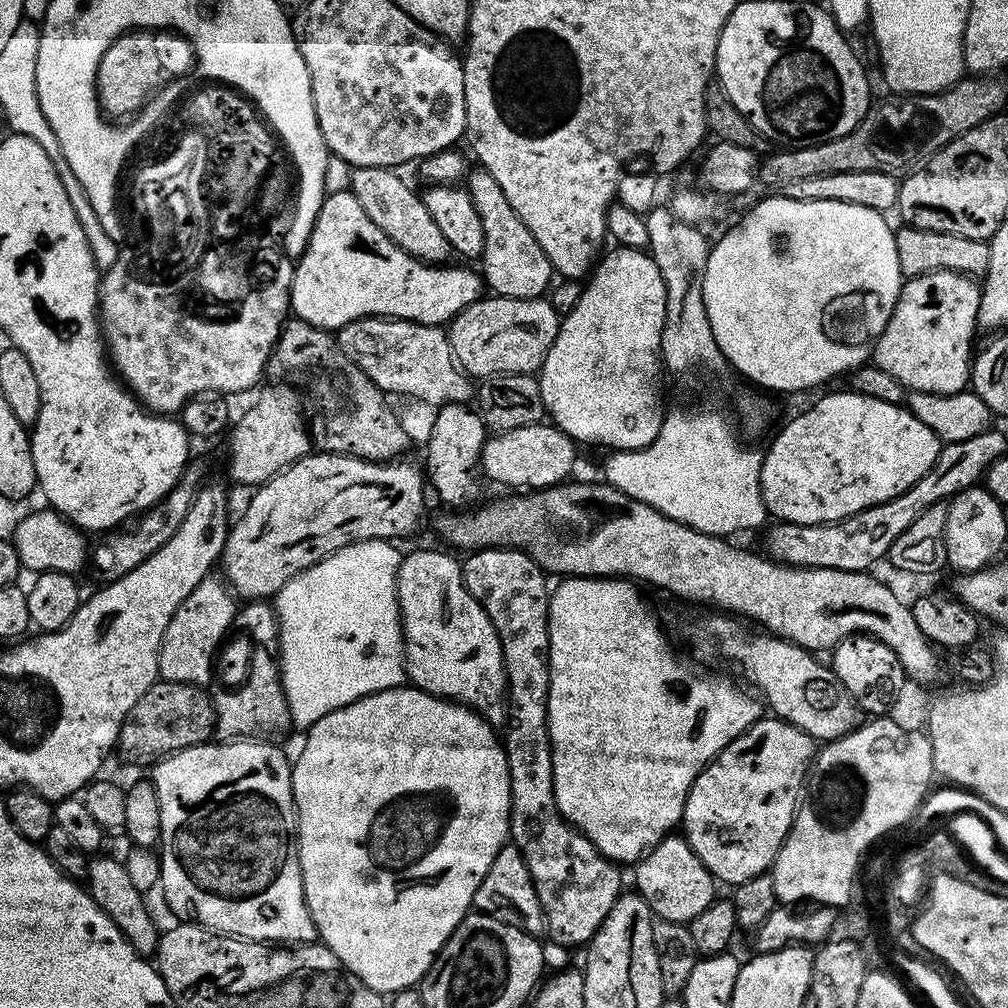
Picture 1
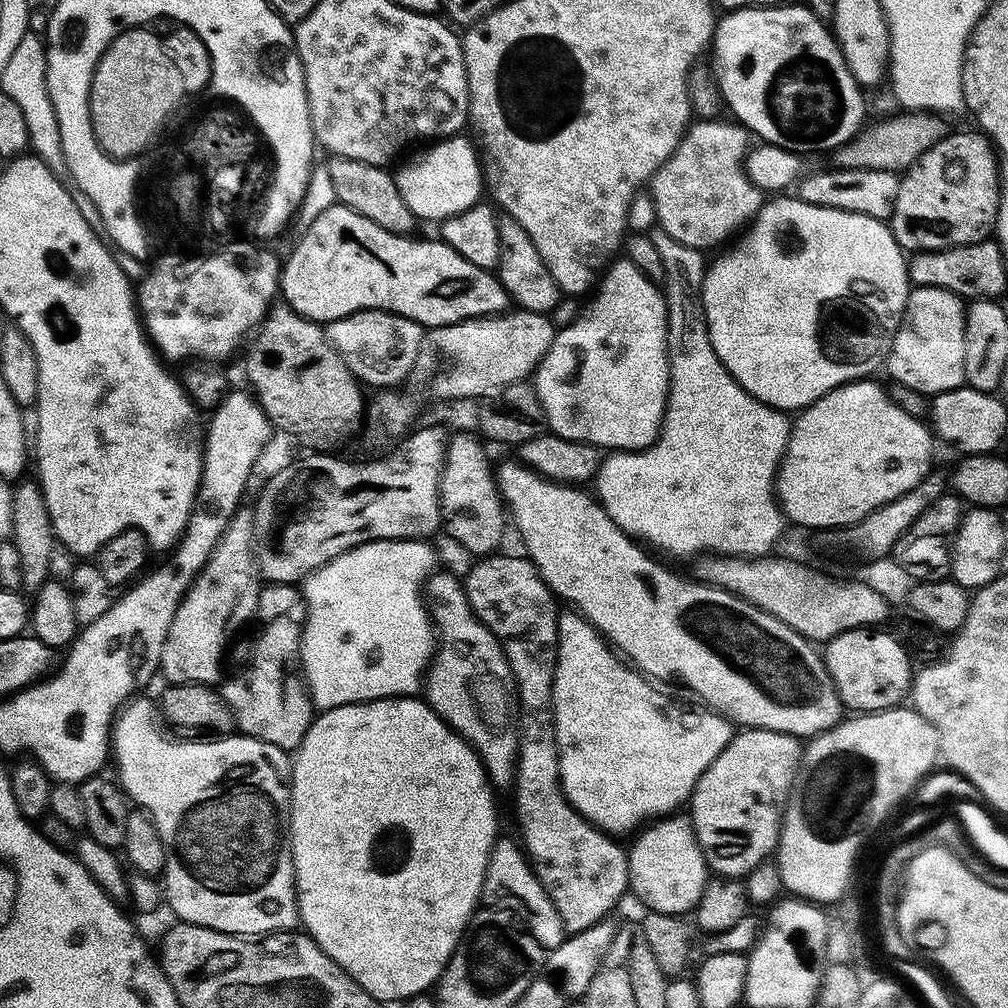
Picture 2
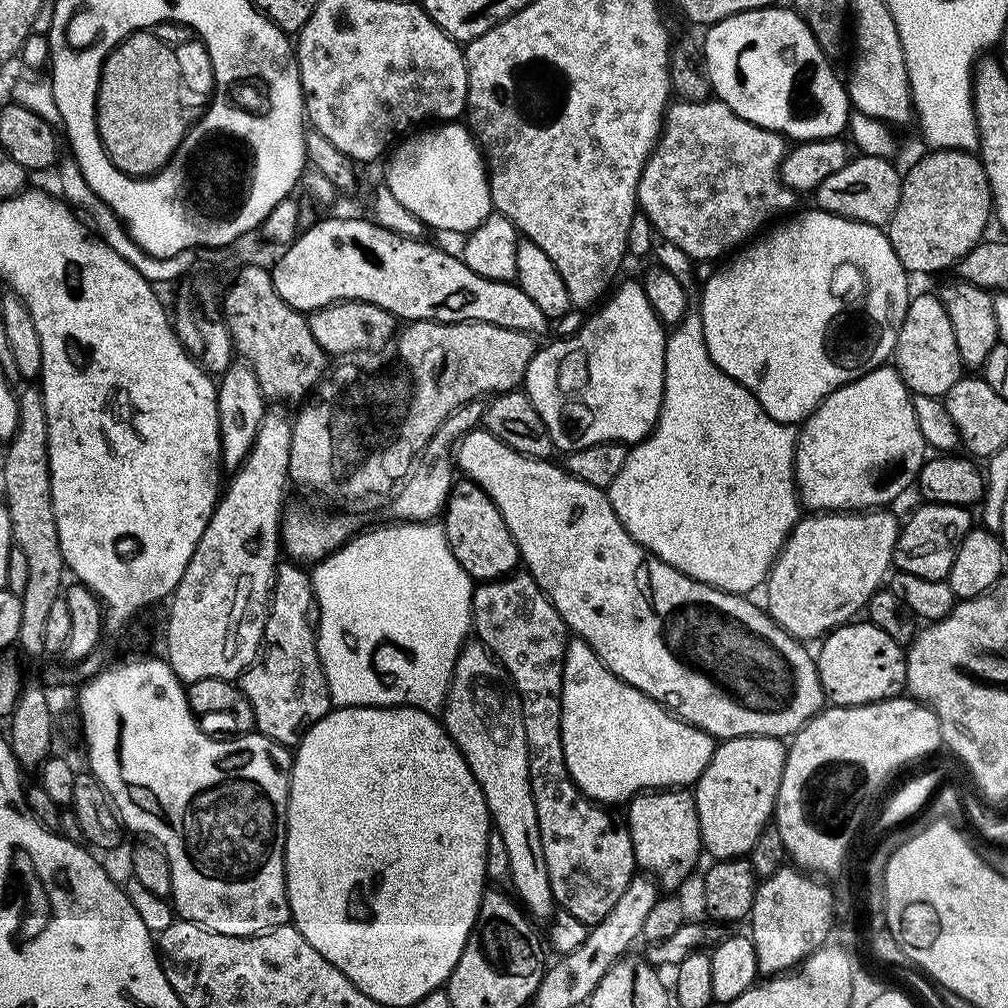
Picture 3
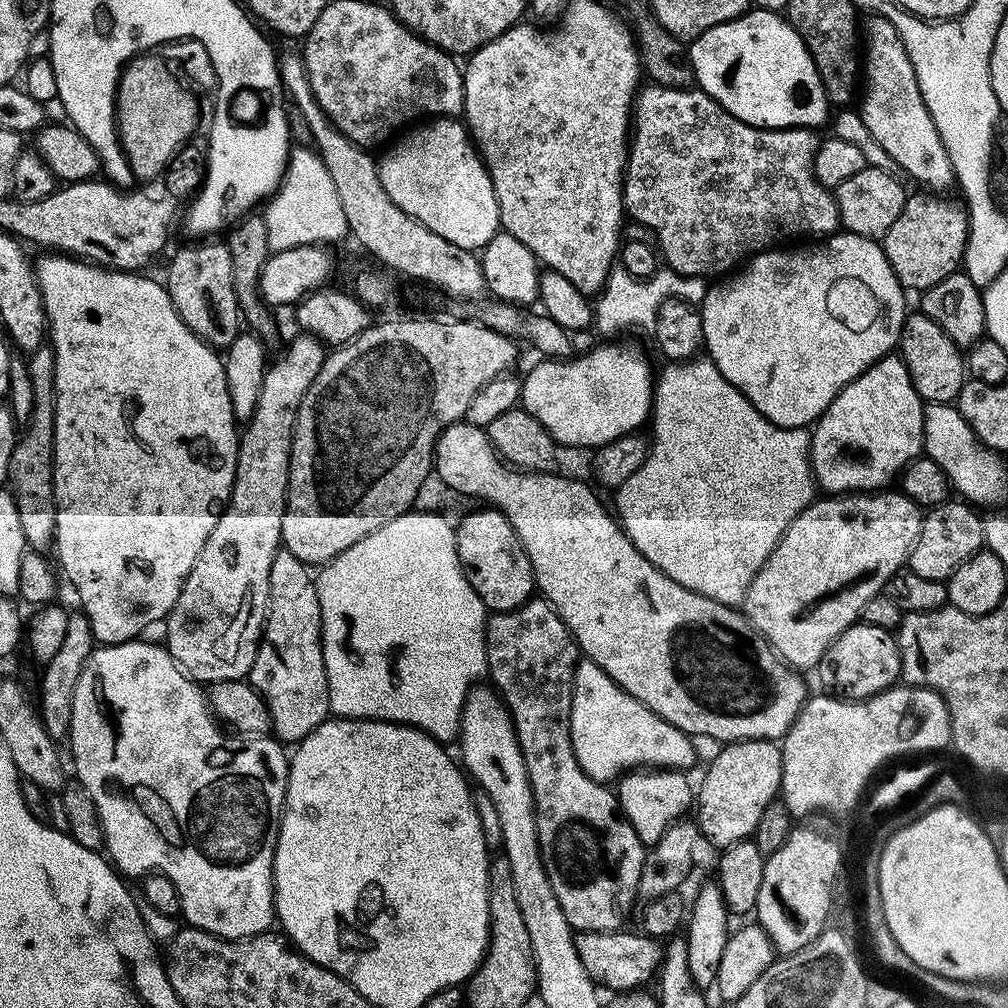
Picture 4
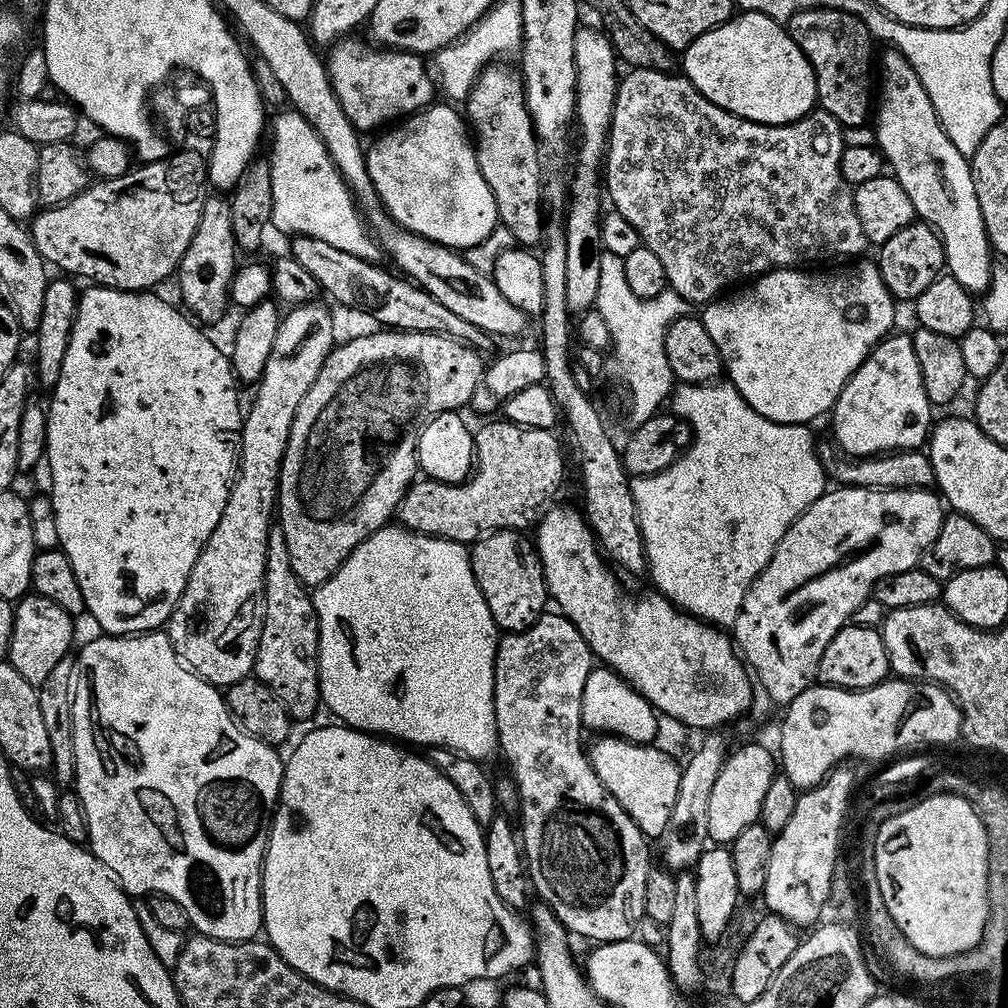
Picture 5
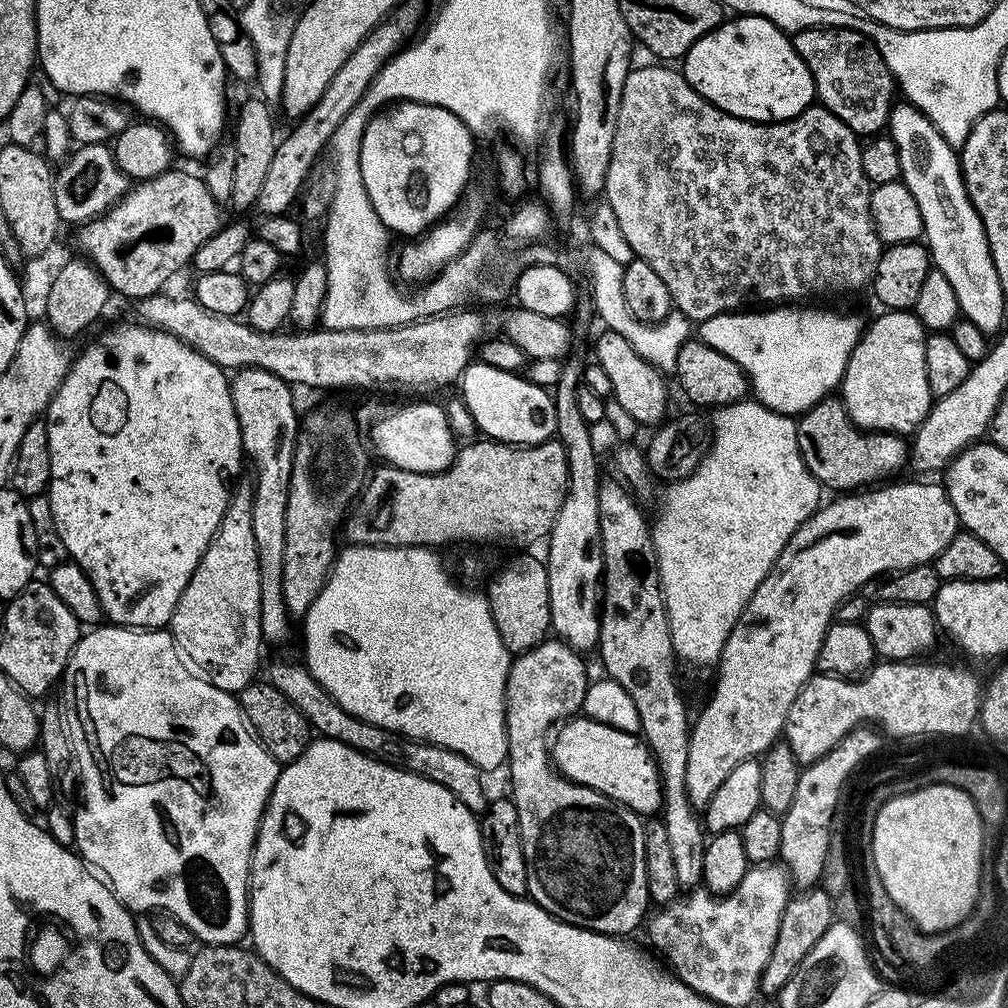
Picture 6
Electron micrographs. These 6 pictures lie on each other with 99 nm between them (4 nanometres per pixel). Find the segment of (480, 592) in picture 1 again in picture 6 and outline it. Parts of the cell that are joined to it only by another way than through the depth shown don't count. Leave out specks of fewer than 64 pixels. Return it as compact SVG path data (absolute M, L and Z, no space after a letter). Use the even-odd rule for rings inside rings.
M545 638L538 646L519 653L513 659L504 695L504 721L508 739L506 769L512 779L510 799L518 810L530 899L546 909L551 916L568 924L589 928L591 932L603 932L605 936L623 937L628 934L624 932L632 932L640 923L640 927L645 923L650 908L641 817L618 801L603 796L598 790L567 780L557 772L550 751L550 733L553 729L561 722L575 717L584 707L590 683L584 660L581 653L559 638Z

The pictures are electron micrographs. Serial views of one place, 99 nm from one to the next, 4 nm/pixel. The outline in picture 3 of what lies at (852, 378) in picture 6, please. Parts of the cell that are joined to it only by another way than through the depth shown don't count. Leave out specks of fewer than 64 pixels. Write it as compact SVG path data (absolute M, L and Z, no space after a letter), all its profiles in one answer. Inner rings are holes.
M881 366L868 372L865 376L860 376L856 380L851 380L838 390L834 390L816 407L807 420L799 425L796 438L796 490L800 498L800 503L805 509L816 514L826 512L843 512L845 510L876 510L881 506L888 506L891 500L896 500L908 487L913 487L914 481L920 475L920 467L924 465L926 459L926 445L924 435L918 430L918 418L914 418L914 406L912 405L913 393L908 391L904 384L904 379L900 373L892 366Z

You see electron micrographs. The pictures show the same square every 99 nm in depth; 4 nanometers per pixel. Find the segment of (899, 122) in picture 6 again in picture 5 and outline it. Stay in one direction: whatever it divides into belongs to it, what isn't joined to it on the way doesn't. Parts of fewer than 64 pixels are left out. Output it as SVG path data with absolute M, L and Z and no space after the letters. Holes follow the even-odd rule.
M888 50L884 57L878 60L878 103L874 108L874 124L876 120L875 147L880 149L891 175L906 190L910 202L914 206L916 216L923 223L929 224L933 232L940 236L944 246L944 263L947 275L958 278L967 292L983 294L988 290L991 280L993 250L988 242L984 229L982 210L978 206L978 194L974 194L974 178L969 157L963 156L946 138L946 130L942 130L938 114L934 110L934 102L930 102L930 94L922 86L914 66L906 57L895 50Z

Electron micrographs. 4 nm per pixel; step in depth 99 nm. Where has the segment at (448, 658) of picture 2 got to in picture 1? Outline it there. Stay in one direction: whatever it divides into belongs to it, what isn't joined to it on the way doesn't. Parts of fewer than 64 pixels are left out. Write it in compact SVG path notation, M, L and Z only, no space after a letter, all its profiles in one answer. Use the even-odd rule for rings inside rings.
M412 552L400 561L400 569L396 575L396 601L400 607L400 627L404 630L404 674L410 681L411 687L420 688L431 696L441 696L444 700L450 700L458 704L467 704L475 712L479 712L489 724L500 726L506 720L506 693L508 691L508 679L504 673L504 659L502 658L502 646L490 618L484 607L468 593L468 587L464 585L464 570L459 559L447 556L444 552Z

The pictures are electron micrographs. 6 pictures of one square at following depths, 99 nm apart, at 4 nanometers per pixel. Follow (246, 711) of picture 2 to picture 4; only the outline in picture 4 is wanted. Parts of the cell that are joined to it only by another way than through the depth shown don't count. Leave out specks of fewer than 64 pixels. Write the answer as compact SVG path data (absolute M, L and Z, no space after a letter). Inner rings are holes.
M281 547L270 566L270 586L268 587L268 610L264 621L264 630L258 641L256 657L247 674L247 681L253 684L264 700L272 719L271 731L280 742L306 739L330 716L330 690L324 665L324 623L318 602L316 580L310 573L309 565L302 563L290 550Z

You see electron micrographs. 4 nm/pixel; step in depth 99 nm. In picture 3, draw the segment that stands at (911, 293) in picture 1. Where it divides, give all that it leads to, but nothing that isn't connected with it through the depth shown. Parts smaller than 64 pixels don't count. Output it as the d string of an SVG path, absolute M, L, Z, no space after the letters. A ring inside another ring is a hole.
M913 295L909 299L906 318L898 330L894 367L913 394L942 398L950 386L961 379L962 365L958 358L958 342L954 342L954 326L950 326L950 314L946 314L939 295Z

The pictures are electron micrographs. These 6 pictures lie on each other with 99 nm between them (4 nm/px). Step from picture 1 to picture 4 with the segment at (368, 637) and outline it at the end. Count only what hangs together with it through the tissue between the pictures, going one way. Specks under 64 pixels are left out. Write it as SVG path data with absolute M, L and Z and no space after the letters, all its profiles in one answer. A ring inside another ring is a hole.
M409 510L386 522L386 526L374 530L374 534L362 538L362 542L350 546L350 550L338 554L319 569L316 589L324 623L324 665L330 690L330 712L333 717L345 720L385 720L391 724L408 724L412 728L429 732L435 740L449 742L448 740L455 741L459 737L460 715L468 692L479 681L476 679L488 671L488 647L484 637L486 609L458 562L455 527L432 512L416 511Z

